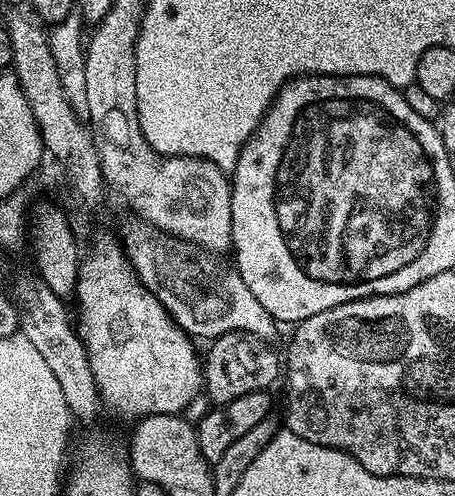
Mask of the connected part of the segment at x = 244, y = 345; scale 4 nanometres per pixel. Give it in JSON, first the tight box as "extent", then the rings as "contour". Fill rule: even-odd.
{"extent":[203,331,283,405],"contour":[[[228,331],[218,339],[208,344],[209,352],[203,355],[203,395],[210,404],[220,405],[227,401],[235,401],[235,397],[243,397],[243,393],[256,391],[269,391],[272,383],[277,379],[277,370],[283,363],[277,360],[277,355],[272,351],[270,344],[264,339],[252,338],[240,331]]]}

